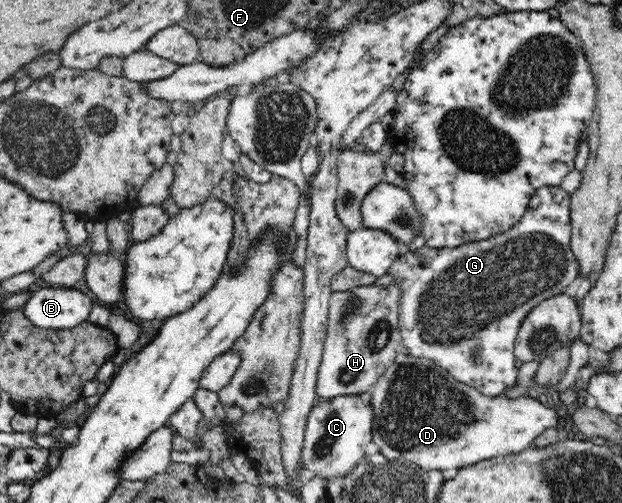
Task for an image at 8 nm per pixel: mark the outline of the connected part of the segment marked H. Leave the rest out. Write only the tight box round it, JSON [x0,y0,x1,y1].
[316,281,402,405]

